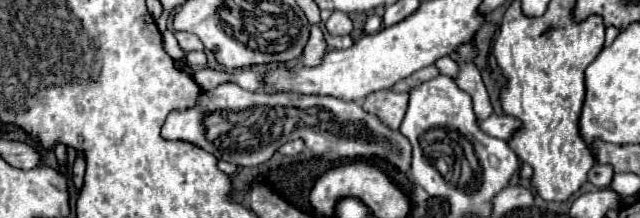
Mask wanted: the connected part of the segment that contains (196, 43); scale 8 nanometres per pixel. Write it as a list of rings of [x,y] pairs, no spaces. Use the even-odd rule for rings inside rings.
[[[180,31],[180,33],[176,33],[176,39],[178,39],[178,43],[180,43],[180,47],[184,51],[204,51],[202,41],[192,33],[182,33]]]

